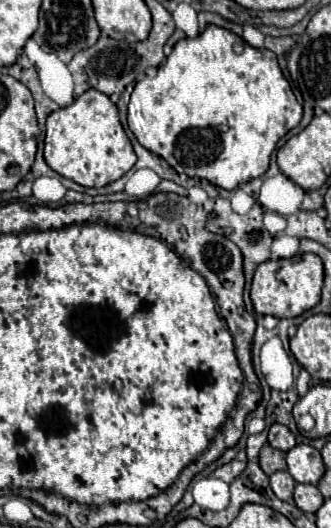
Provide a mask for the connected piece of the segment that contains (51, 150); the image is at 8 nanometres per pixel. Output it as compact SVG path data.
M85 91L69 107L57 109L45 124L45 161L59 175L85 187L103 187L123 177L137 161L131 141L119 121L115 103L101 91Z

